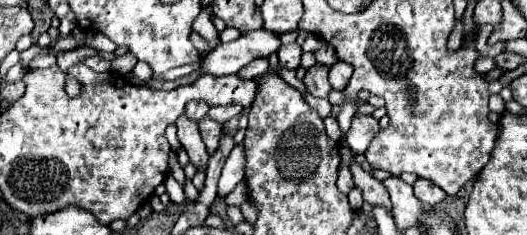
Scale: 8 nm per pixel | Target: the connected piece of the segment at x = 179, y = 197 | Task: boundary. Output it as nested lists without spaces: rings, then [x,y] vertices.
[[[171,175],[167,177],[165,185],[167,185],[167,193],[169,193],[169,197],[171,197],[173,203],[177,203],[177,205],[185,203],[185,191],[183,191],[183,185],[179,185]]]

